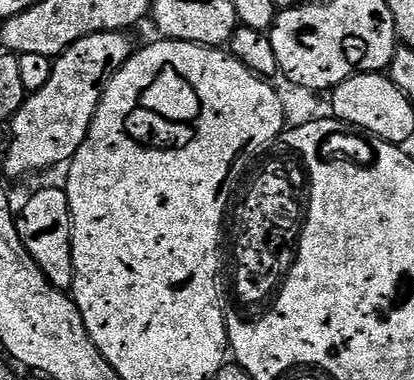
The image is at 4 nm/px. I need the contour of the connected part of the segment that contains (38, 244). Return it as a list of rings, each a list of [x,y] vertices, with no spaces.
[[[63,187],[38,189],[25,202],[24,209],[21,212],[19,209],[16,216],[16,229],[26,246],[26,250],[30,250],[30,258],[34,258],[34,262],[38,262],[42,274],[46,274],[46,278],[50,283],[56,288],[71,289],[74,282],[74,258],[72,257],[72,215],[68,205],[67,191]]]

